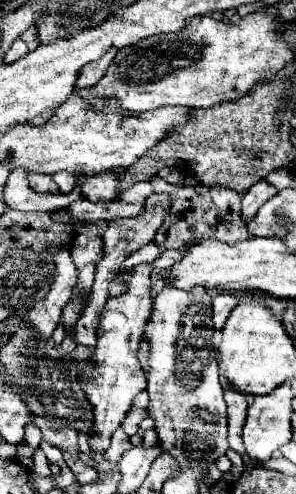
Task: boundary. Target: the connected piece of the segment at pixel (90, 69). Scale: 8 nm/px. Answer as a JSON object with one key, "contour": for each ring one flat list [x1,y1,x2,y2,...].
{"contour":[[115,50,107,52,107,54,101,56,97,62,91,62,91,64,83,66,81,72,79,72,79,78,77,78,75,88,79,88,79,90,81,90,81,88,93,88,93,86,103,78,103,74,107,72,107,66,111,64,113,56,115,56]]}

